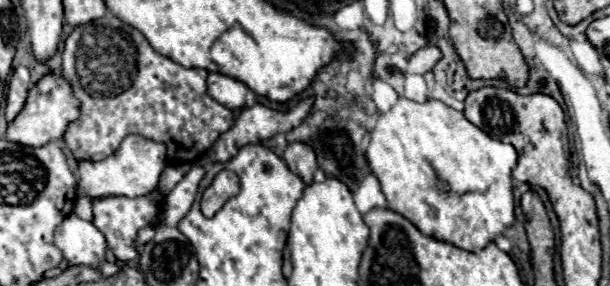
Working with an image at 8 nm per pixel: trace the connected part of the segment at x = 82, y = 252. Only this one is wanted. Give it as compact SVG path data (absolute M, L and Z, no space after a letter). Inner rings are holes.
M68 215L56 227L56 247L64 253L64 259L70 265L88 265L98 269L104 263L106 239L104 235L88 221L78 215Z

